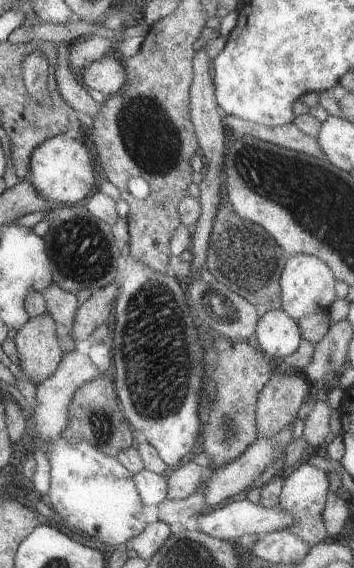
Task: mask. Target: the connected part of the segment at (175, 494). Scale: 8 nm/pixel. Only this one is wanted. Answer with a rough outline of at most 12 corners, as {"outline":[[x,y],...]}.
{"outline":[[191,458],[167,479],[167,498],[181,501],[199,490],[205,468]]}

